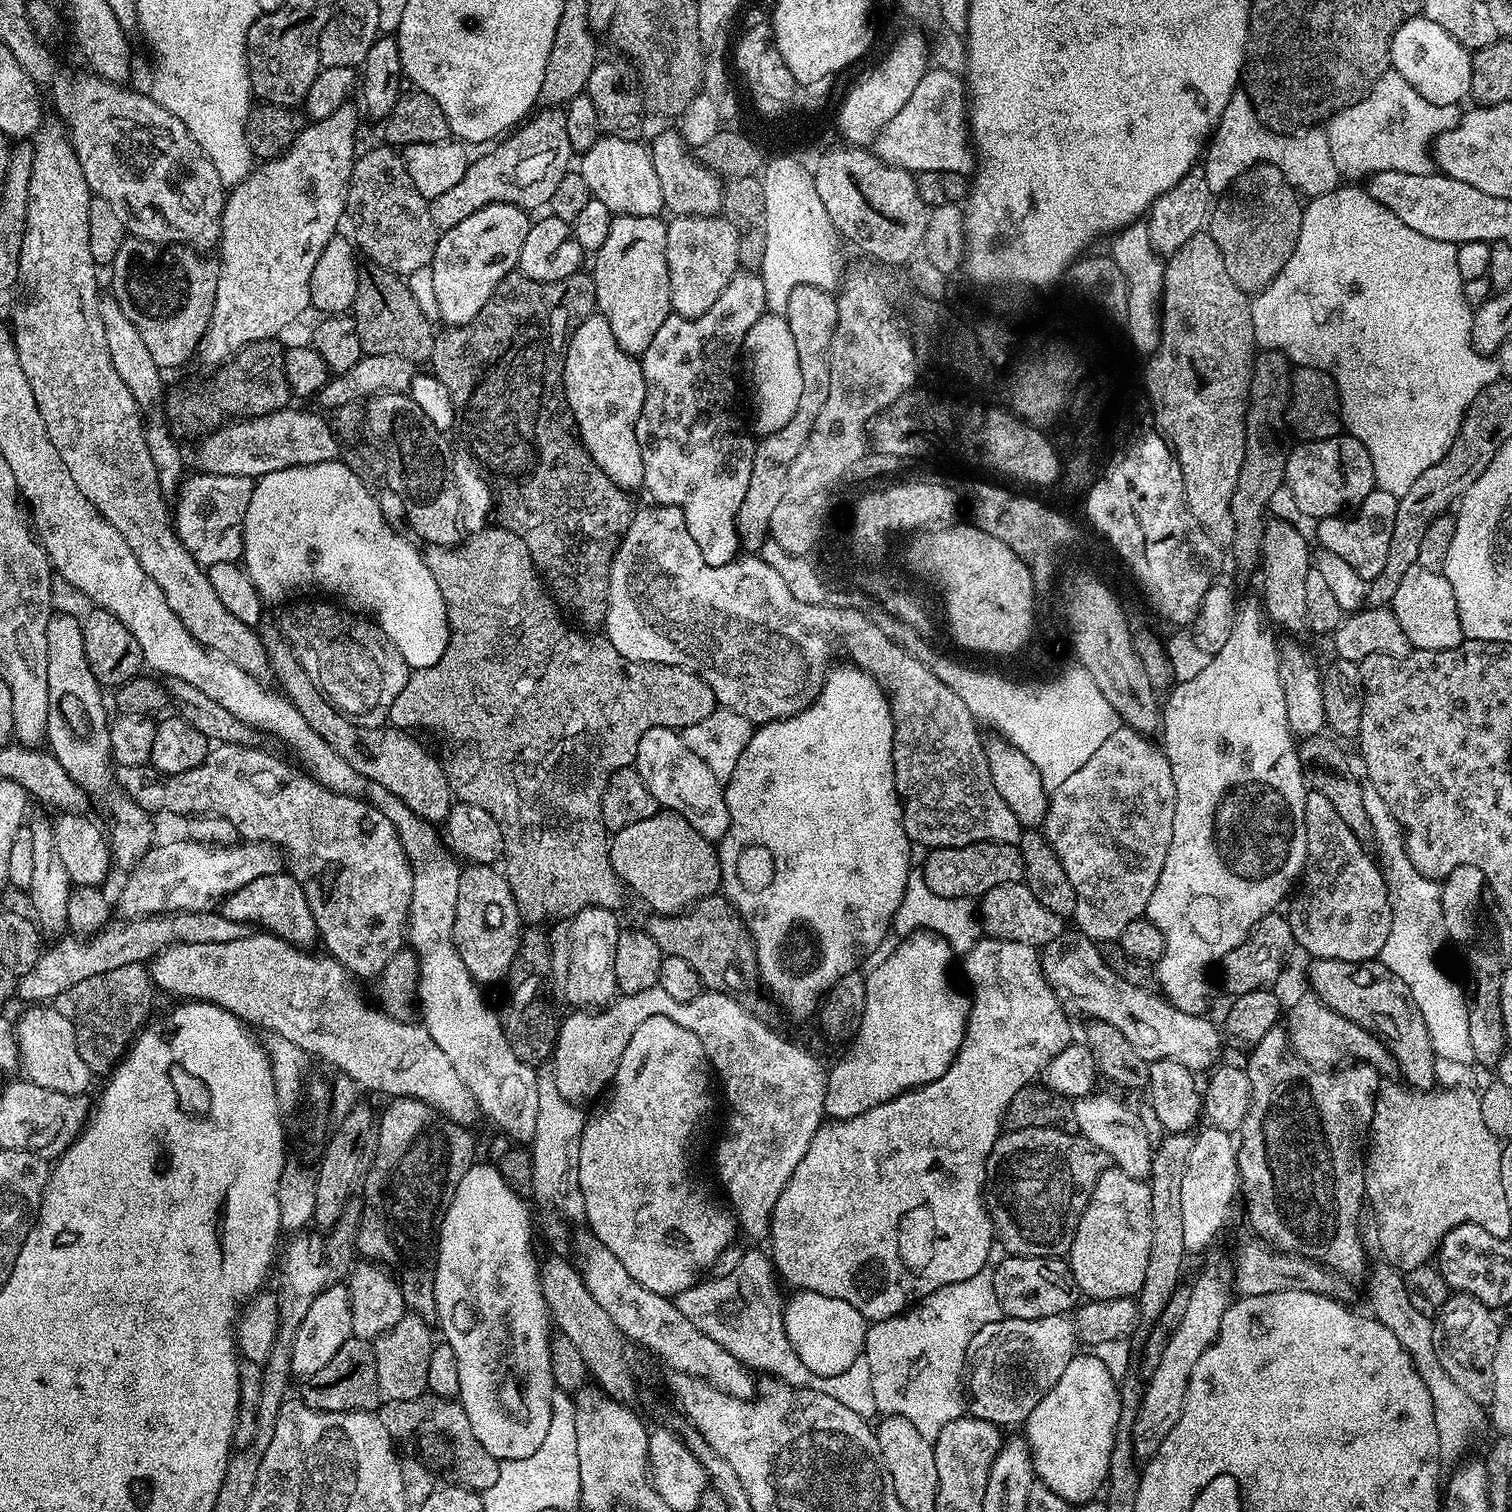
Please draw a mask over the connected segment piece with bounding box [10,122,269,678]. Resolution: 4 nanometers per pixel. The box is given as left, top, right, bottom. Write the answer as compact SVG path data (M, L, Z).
M45 123L34 137L34 170L30 170L26 234L22 238L22 254L18 258L16 299L10 309L12 343L18 350L22 374L26 374L30 390L34 390L34 402L38 402L38 414L42 414L50 446L58 450L58 458L62 458L66 470L70 470L74 486L78 486L94 510L98 510L98 514L102 514L102 518L118 530L126 546L130 546L134 558L138 558L142 570L158 582L164 601L170 610L174 610L182 626L186 626L189 634L209 652L234 662L251 676L263 677L263 672L267 673L269 667L261 633L253 625L234 618L234 614L222 606L218 594L214 594L214 586L210 586L207 571L197 564L176 536L169 501L159 490L158 471L144 441L145 417L142 409L134 394L130 394L126 382L118 378L114 362L110 362L100 314L102 292L96 289L98 265L90 254L90 202L94 194L78 162L78 154L74 154L65 125L56 123Z

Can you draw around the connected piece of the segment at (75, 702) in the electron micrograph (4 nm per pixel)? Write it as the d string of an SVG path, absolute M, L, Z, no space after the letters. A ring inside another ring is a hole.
M53 615L46 626L46 686L48 687L48 713L46 714L46 744L52 756L74 778L78 787L85 793L104 792L113 787L114 772L107 762L110 762L110 715L104 709L102 685L94 678L90 666L86 662L86 648L82 646L81 621L72 616Z

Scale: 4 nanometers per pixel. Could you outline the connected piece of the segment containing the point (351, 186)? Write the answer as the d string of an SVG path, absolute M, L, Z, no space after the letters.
M383 146L384 148L368 148L357 155L352 164L352 173L348 183L347 215L352 216L352 228L356 231L354 244L361 253L364 252L369 261L386 270L396 273L401 278L406 278L411 272L417 272L429 267L434 258L438 229L430 218L428 209L430 200L418 192L414 181L410 178L410 171L395 147Z

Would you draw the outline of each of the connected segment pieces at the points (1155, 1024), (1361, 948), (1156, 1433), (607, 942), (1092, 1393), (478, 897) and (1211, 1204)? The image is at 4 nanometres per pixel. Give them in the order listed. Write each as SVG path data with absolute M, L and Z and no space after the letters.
M1066 930L1058 938L1054 938L1054 942L1043 945L1040 952L1040 970L1044 974L1044 980L1052 988L1052 992L1060 1000L1060 1004L1069 1017L1092 1016L1088 1018L1093 1021L1106 1022L1110 1026L1114 1026L1114 1030L1122 1030L1122 1034L1126 1034L1130 1046L1134 1046L1134 1050L1138 1050L1138 1054L1142 1054L1142 1058L1146 1061L1178 1062L1190 1069L1192 1073L1200 1074L1203 1068L1211 1069L1221 1059L1219 1056L1222 1032L1217 1025L1215 1028L1207 1020L1209 1018L1207 1015L1186 1014L1175 1008L1163 995L1155 996L1155 991L1130 986L1121 976L1114 974L1110 970L1110 966L1106 966L1106 962L1100 957L1097 941L1091 940L1089 936L1085 936L1079 930Z
M1309 791L1304 821L1308 857L1302 879L1291 897L1292 905L1290 900L1286 908L1295 947L1318 960L1355 964L1376 960L1391 922L1388 885L1381 865L1364 853L1365 845L1338 818L1338 810L1321 792Z
M1208 1264L1191 1287L1192 1293L1185 1317L1170 1334L1159 1365L1155 1367L1152 1375L1147 1377L1144 1384L1144 1397L1140 1409L1136 1411L1136 1421L1132 1427L1132 1448L1140 1458L1153 1456L1166 1438L1166 1434L1174 1430L1174 1422L1182 1418L1182 1406L1186 1402L1190 1374L1194 1374L1198 1358L1202 1358L1202 1354L1216 1340L1222 1326L1222 1314L1226 1314L1226 1310L1232 1305L1233 1269L1229 1265L1227 1268L1224 1264Z
M584 908L571 917L568 933L568 975L563 977L564 996L576 1010L599 1010L617 999L614 978L614 946L622 924L616 921L616 912L605 908Z
M1077 1354L1072 1357L1070 1366L1062 1370L1062 1378L1030 1410L1030 1418L1026 1422L1026 1439L1028 1449L1032 1451L1032 1470L1039 1483L1050 1486L1058 1498L1062 1498L1070 1506L1077 1506L1091 1501L1096 1491L1105 1487L1110 1466L1110 1454L1116 1441L1116 1427L1120 1421L1120 1389L1118 1382L1098 1362L1095 1354Z
M469 863L460 874L458 906L454 910L452 941L466 968L481 986L505 979L520 948L522 917L503 871L486 864Z
M1209 1127L1208 1132L1194 1139L1194 1147L1190 1149L1190 1159L1186 1161L1186 1171L1182 1177L1182 1235L1186 1246L1185 1253L1204 1251L1212 1242L1212 1239L1224 1228L1228 1220L1228 1207L1238 1200L1240 1192L1240 1171L1236 1161L1237 1141L1229 1133Z

